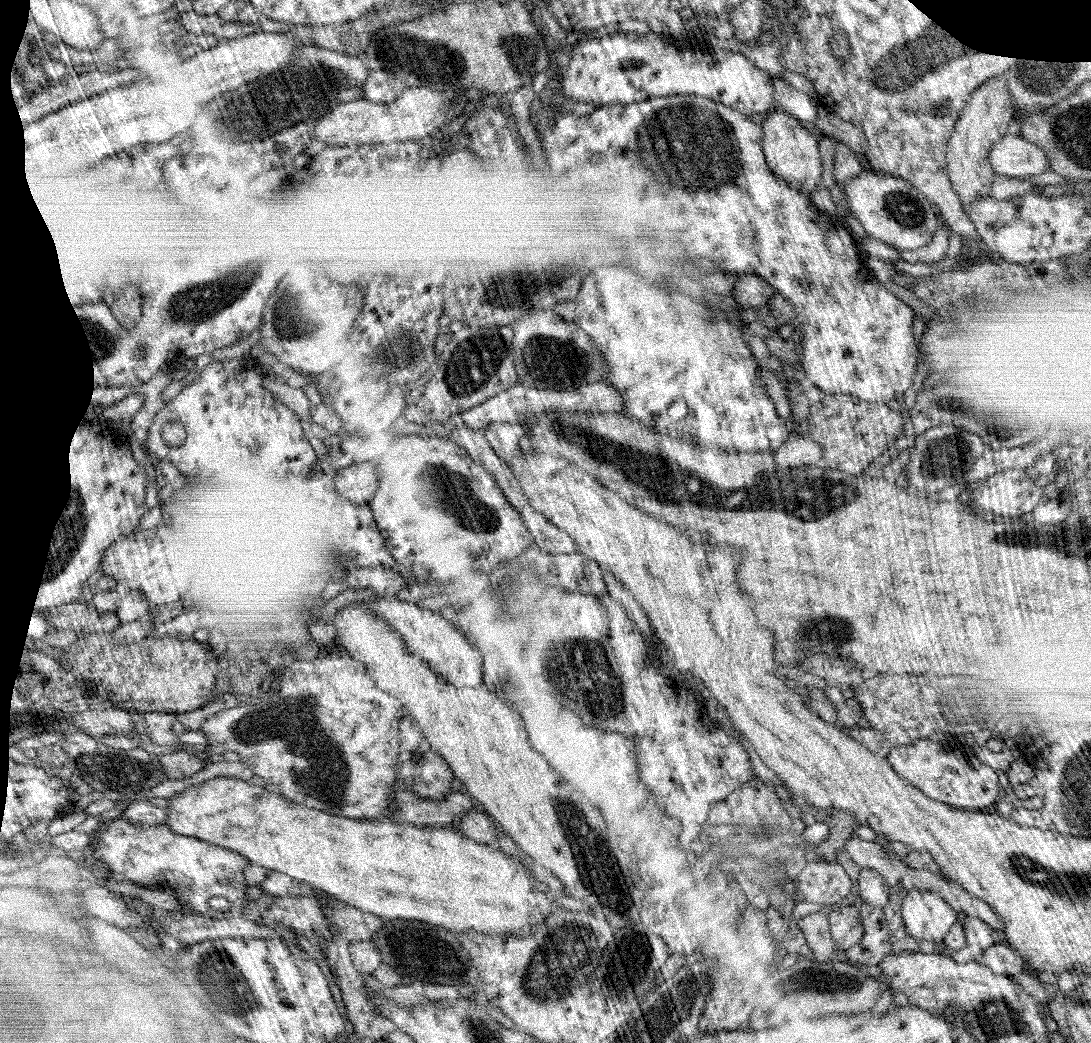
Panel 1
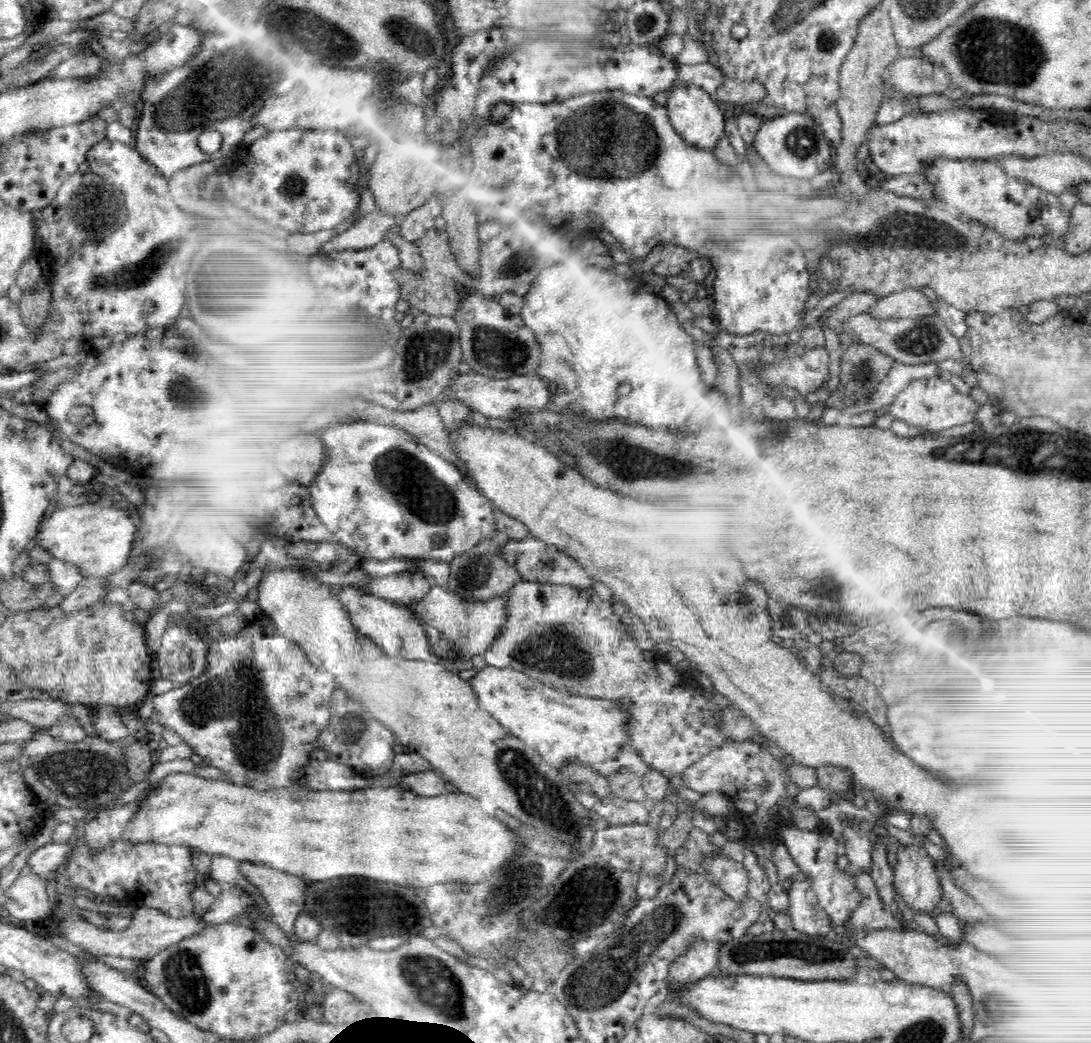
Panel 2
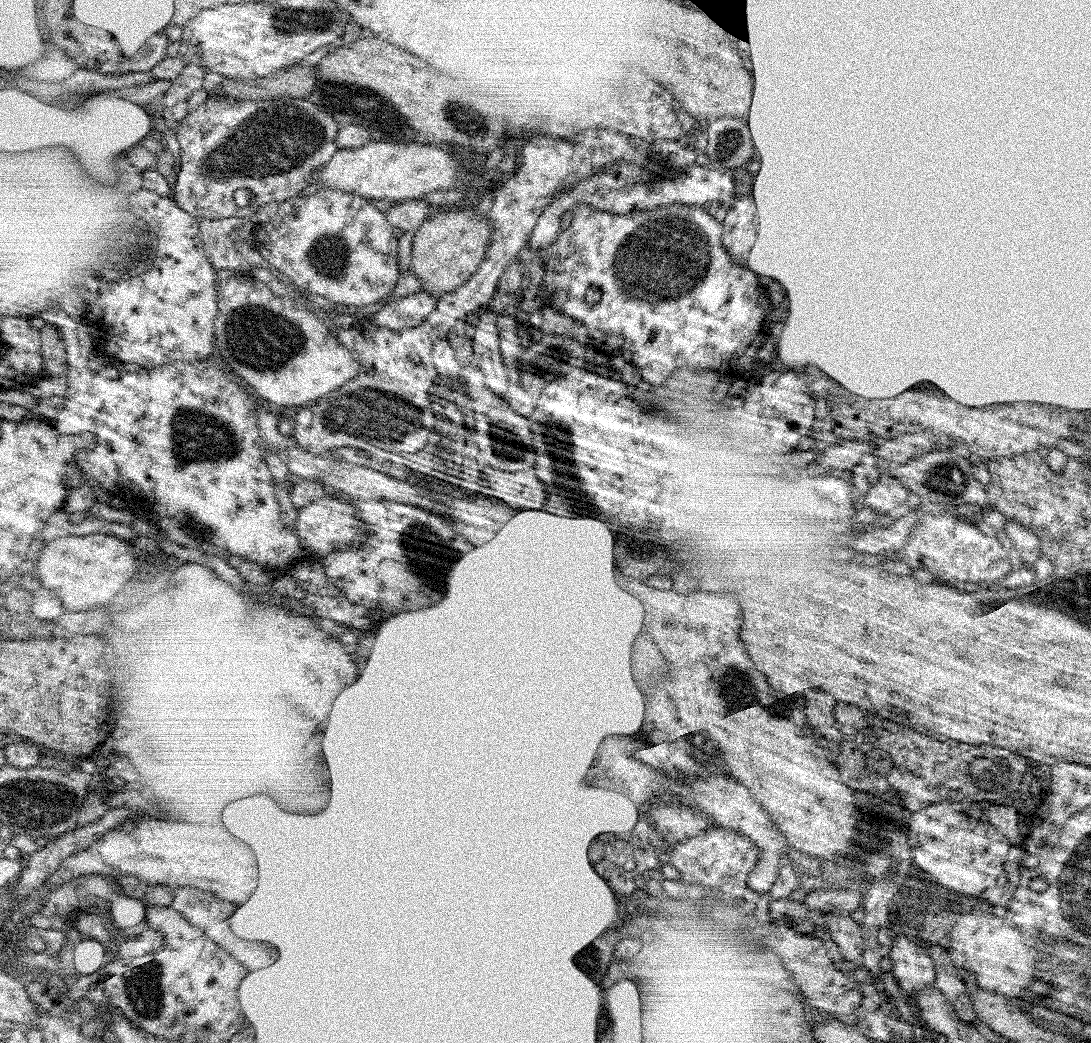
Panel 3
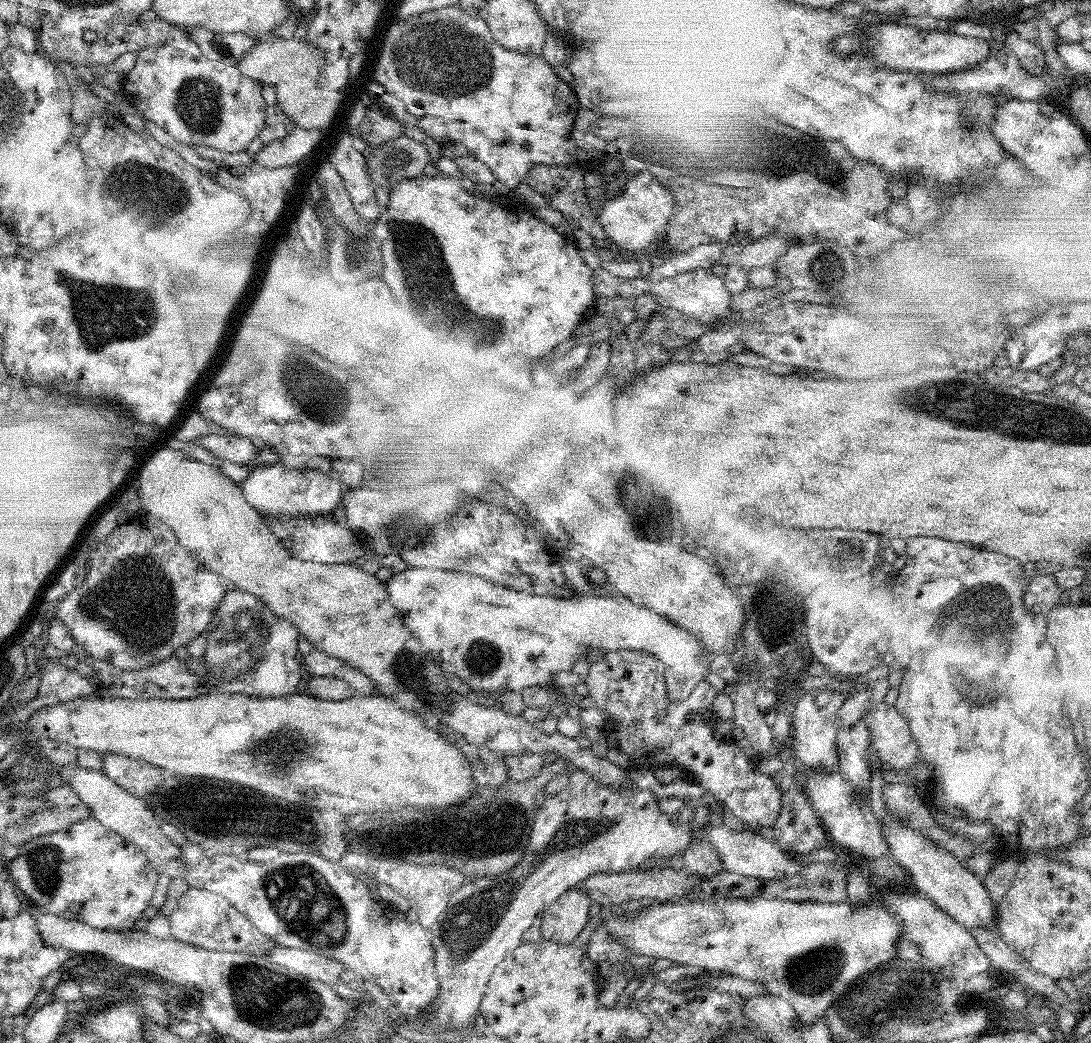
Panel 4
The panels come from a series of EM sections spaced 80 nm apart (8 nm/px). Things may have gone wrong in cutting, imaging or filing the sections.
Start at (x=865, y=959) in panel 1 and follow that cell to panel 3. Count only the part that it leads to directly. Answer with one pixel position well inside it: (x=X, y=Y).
(x=878, y=1018)

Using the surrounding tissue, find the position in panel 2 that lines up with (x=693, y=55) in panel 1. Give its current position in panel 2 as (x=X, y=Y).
(x=602, y=55)

